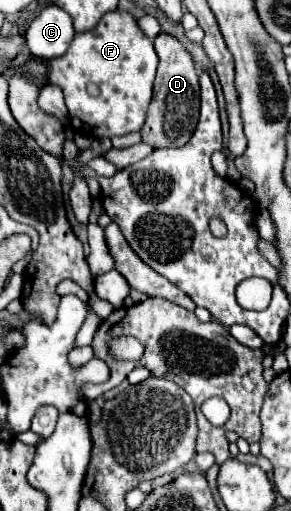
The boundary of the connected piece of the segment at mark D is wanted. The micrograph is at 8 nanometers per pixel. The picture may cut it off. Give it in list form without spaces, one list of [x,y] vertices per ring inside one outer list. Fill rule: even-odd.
[[[158,34],[154,38],[154,48],[160,58],[160,64],[154,80],[154,96],[148,108],[148,116],[140,130],[142,142],[150,144],[152,148],[184,146],[198,124],[198,72],[194,68],[192,56],[174,36]]]

